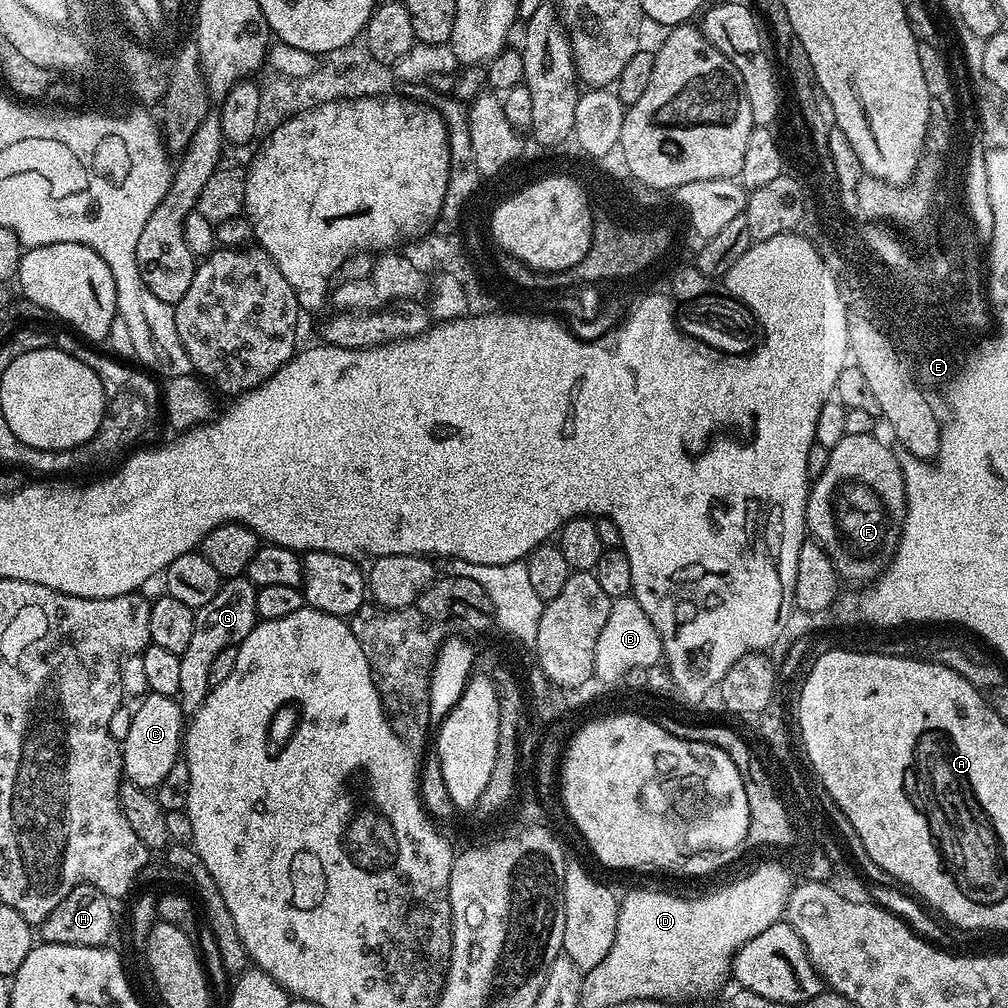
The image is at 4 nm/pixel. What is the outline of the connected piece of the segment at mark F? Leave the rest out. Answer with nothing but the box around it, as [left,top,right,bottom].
[807,434,906,580]

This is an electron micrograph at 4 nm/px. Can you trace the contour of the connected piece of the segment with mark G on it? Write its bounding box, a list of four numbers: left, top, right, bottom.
[178,575,258,714]

